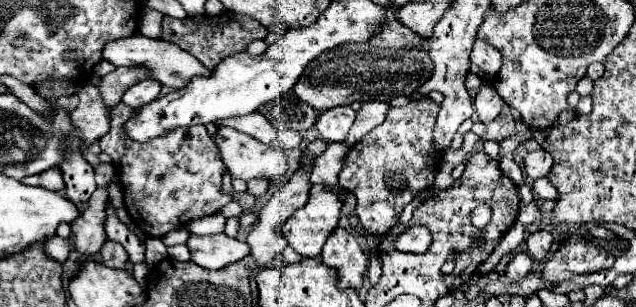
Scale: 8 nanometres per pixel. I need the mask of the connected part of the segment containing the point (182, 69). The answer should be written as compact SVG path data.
M133 34L131 38L109 42L103 52L105 52L103 58L113 62L115 66L145 66L155 80L159 80L163 86L169 86L173 90L187 86L191 82L191 78L209 76L213 72L213 70L205 68L193 54L181 50L177 44L165 42L165 40L153 40L153 38L147 38L141 34Z

